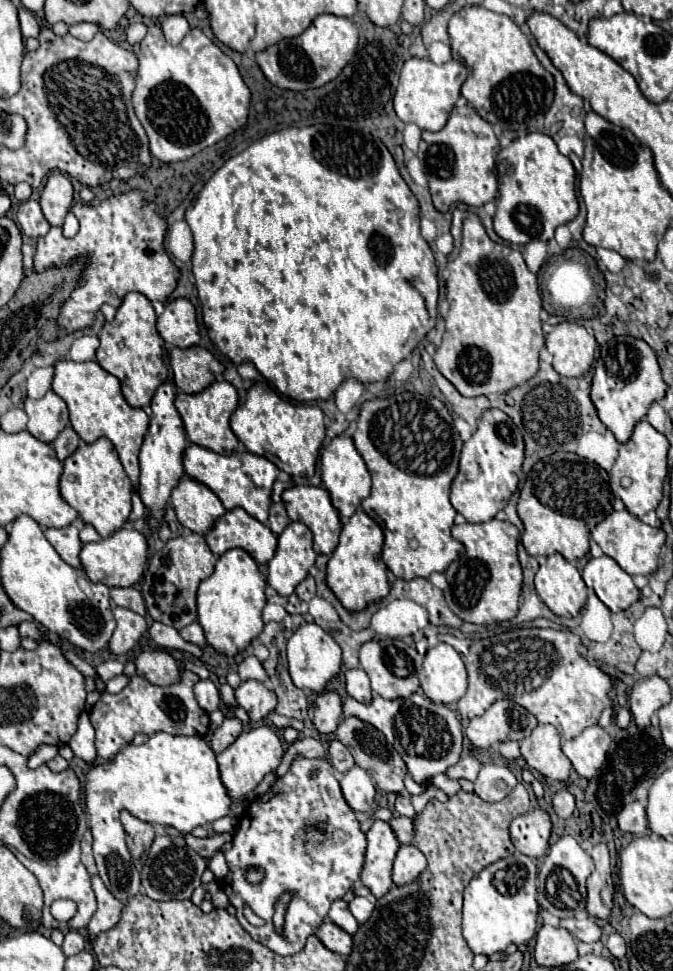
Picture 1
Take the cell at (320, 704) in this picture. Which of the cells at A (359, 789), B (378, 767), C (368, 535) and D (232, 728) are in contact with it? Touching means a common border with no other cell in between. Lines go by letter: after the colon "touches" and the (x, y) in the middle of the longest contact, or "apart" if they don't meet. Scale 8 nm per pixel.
A: apart
B: touches (336, 725)
C: apart
D: apart

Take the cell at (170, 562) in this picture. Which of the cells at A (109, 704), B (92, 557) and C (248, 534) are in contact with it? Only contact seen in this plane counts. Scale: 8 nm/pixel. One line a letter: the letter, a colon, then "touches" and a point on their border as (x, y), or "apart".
A: apart
B: touches (144, 570)
C: touches (209, 546)

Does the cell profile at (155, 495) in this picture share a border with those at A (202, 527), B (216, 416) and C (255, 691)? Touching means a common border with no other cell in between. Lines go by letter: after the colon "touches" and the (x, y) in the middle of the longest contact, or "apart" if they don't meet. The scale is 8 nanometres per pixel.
A: touches (174, 487)
B: touches (181, 418)
C: apart

